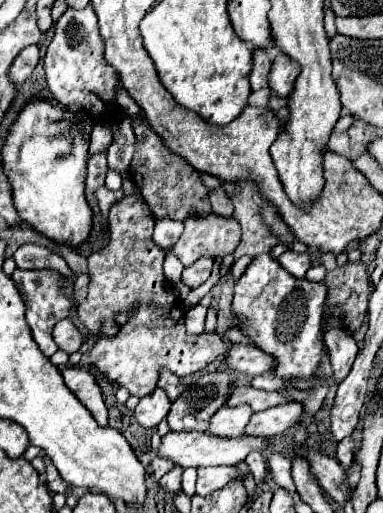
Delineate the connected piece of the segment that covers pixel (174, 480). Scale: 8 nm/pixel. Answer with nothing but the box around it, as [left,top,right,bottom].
[160,466,184,494]

